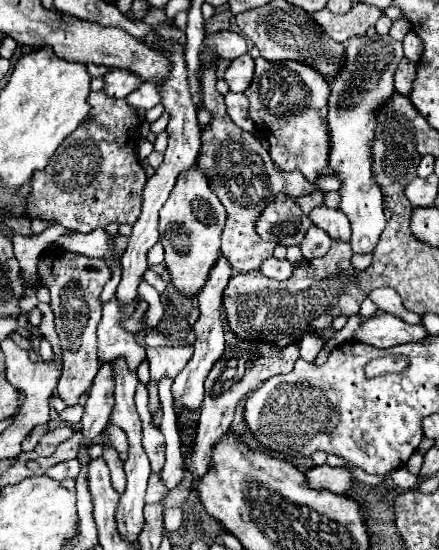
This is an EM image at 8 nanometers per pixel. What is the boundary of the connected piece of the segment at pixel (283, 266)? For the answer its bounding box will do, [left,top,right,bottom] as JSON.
[260,257,292,279]

